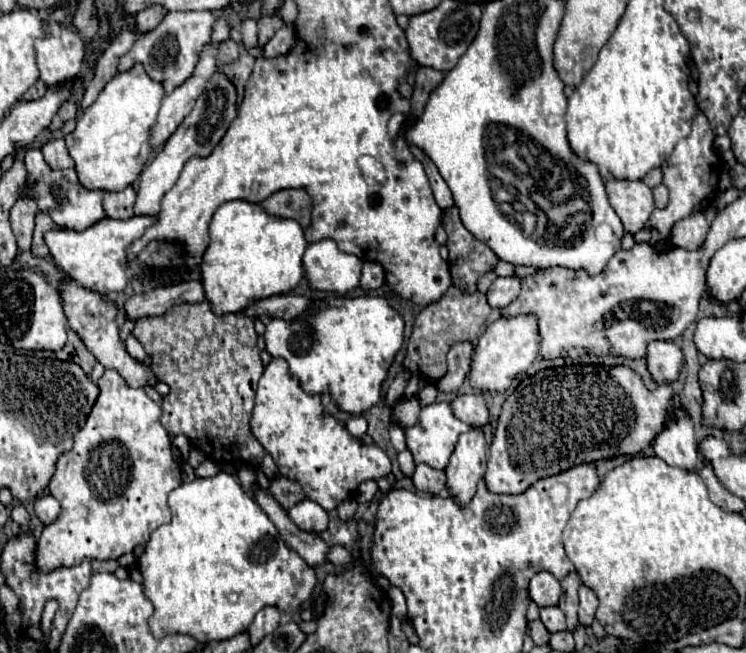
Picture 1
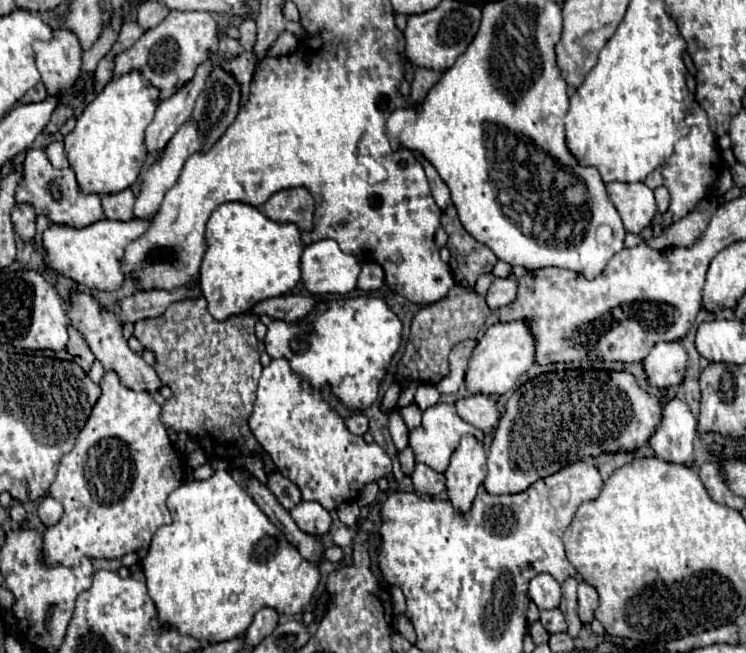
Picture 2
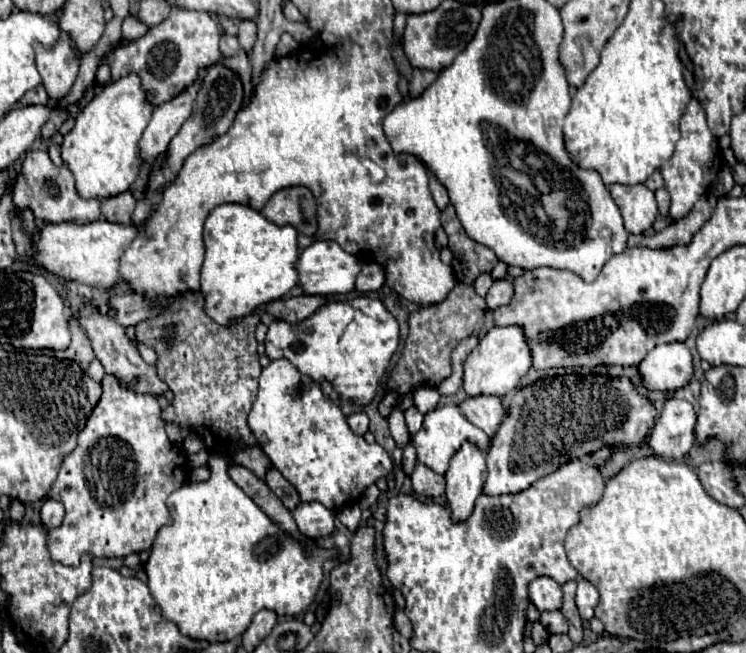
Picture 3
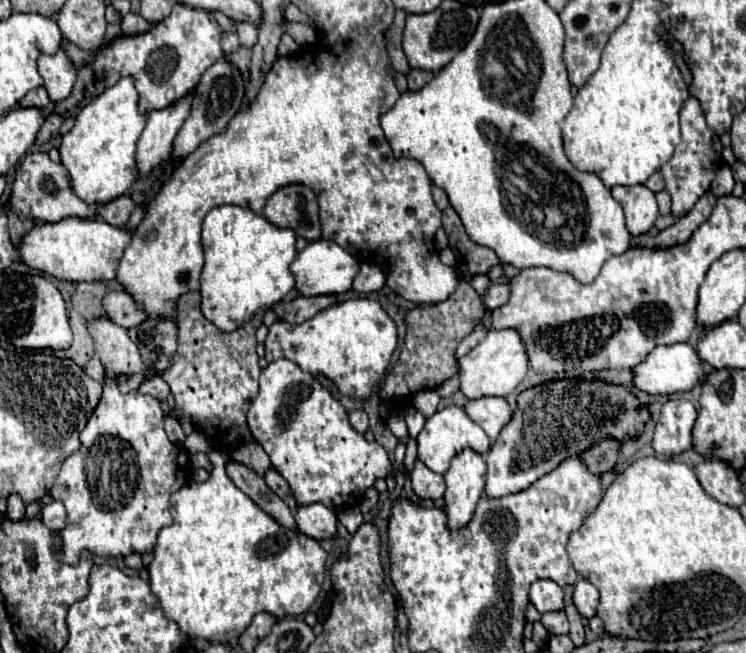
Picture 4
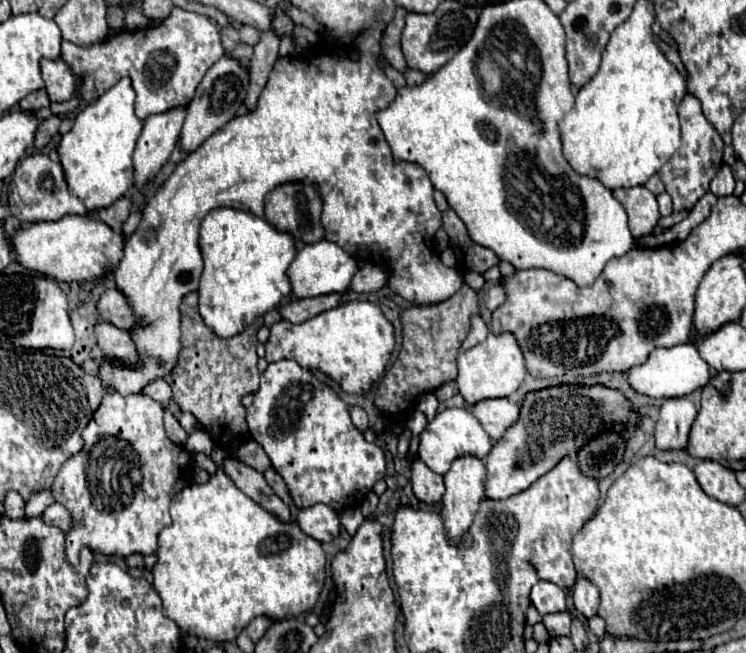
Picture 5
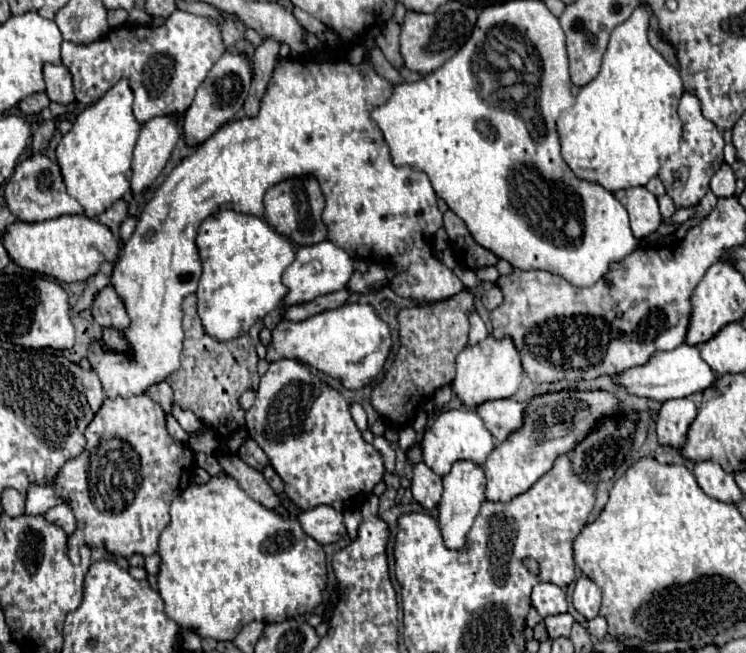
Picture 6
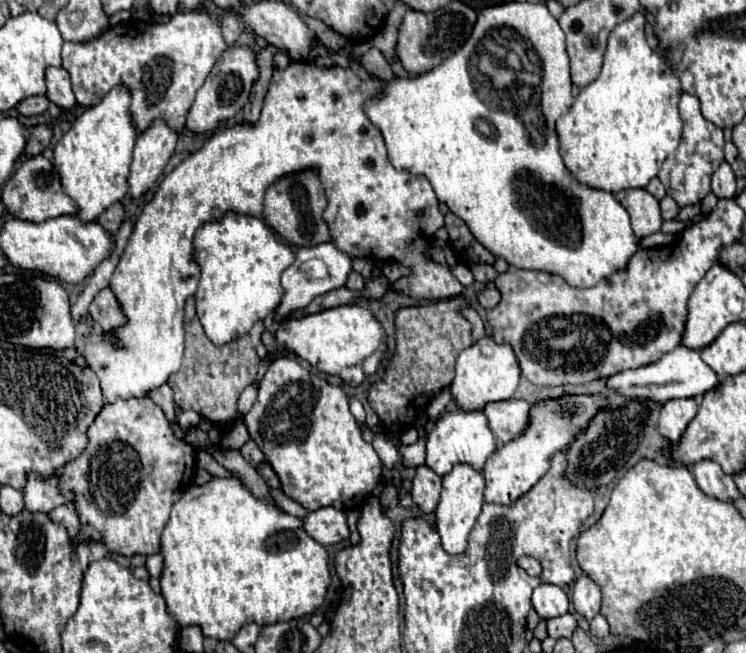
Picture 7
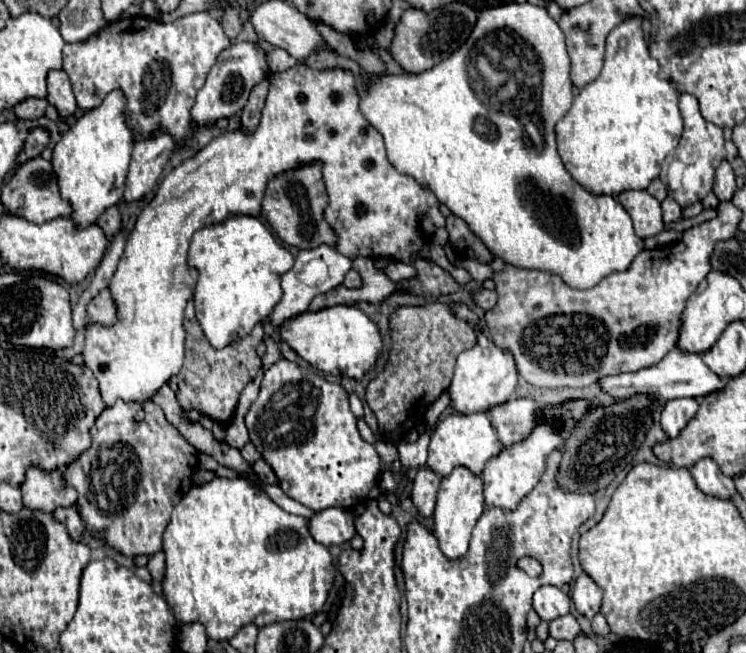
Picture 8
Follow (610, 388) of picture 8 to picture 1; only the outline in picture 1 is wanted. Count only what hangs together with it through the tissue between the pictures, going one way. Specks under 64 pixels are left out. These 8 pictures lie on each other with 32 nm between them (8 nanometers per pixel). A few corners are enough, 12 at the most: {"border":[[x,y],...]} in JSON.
{"border":[[672,342],[648,344],[652,378],[674,382],[682,350]]}

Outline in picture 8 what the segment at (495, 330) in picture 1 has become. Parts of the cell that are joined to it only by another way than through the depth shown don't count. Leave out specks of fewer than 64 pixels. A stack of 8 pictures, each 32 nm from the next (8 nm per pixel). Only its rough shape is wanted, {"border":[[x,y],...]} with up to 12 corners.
{"border":[[477,332],[456,360],[450,400],[486,412],[512,398],[518,370],[510,350]]}

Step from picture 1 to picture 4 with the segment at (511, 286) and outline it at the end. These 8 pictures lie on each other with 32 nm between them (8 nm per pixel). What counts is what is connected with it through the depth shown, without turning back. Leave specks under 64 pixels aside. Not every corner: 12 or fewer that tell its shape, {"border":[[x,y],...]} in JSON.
{"border":[[508,282],[492,284],[484,296],[488,310],[506,304],[510,298]]}

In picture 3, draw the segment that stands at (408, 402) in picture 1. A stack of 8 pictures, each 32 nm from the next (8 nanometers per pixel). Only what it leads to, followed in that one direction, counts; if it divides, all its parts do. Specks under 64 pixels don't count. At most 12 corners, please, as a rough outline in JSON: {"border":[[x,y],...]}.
{"border":[[416,406],[404,410],[408,430],[422,428],[422,414]]}

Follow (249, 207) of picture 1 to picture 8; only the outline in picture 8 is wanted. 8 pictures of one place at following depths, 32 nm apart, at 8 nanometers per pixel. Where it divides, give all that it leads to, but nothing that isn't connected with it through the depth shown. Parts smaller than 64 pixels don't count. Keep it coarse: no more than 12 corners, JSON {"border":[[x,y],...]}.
{"border":[[254,216],[200,228],[196,318],[214,348],[282,298],[294,256]]}

